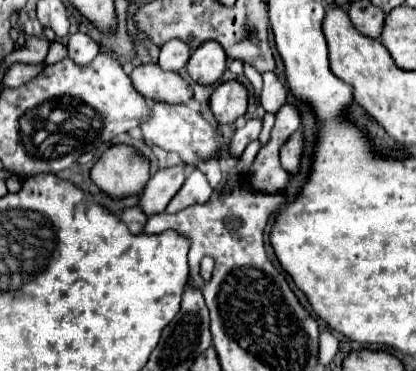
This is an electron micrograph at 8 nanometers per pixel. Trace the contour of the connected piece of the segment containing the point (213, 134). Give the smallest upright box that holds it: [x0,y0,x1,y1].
[141,102,219,166]

